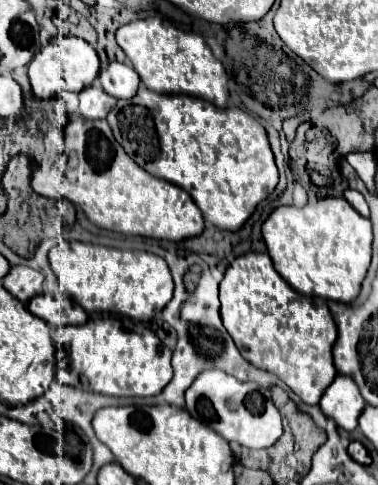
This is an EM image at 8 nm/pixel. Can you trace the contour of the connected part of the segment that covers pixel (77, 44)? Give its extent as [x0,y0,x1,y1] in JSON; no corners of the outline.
[29,37,99,99]

